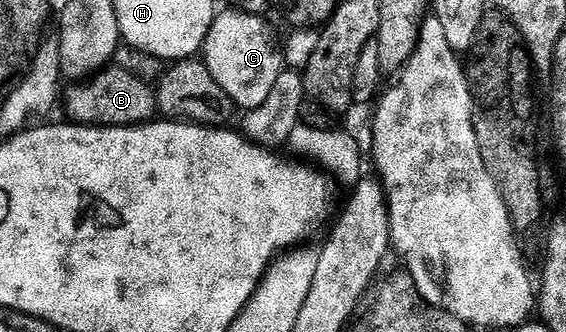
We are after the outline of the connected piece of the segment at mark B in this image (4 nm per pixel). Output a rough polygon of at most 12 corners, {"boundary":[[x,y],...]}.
{"boundary":[[122,67],[67,90],[67,120],[103,128],[146,125],[156,90]]}

